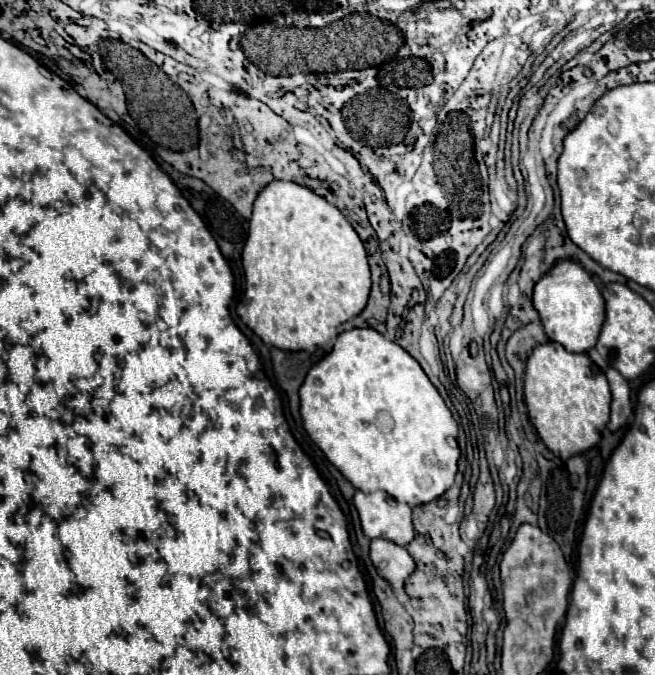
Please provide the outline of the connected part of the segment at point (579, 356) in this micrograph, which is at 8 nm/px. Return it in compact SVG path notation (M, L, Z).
M549 341L533 349L525 367L525 403L539 437L559 459L569 459L595 447L609 423L611 391L605 373L587 353L569 353Z

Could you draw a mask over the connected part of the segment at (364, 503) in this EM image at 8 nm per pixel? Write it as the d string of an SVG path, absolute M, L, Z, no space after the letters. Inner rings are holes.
M355 491L353 503L361 517L361 529L369 539L387 539L397 545L407 545L415 537L411 509L393 501L387 493Z

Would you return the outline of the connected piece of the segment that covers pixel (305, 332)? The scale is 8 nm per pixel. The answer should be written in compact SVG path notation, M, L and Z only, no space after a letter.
M293 181L269 183L253 205L247 239L241 255L245 269L245 295L243 303L237 305L237 315L265 345L283 351L315 352L341 333L345 321L357 317L365 309L371 291L371 277L363 241L343 213L311 189Z

